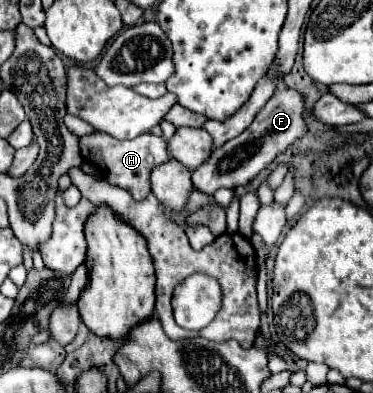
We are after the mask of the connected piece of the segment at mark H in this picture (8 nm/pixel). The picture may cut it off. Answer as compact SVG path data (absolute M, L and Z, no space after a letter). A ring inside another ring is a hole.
M92 132L90 136L80 138L80 152L86 162L94 164L102 172L108 184L124 188L138 202L150 194L150 172L170 160L164 140L154 134L142 134L132 140L116 140L106 136L106 132Z

